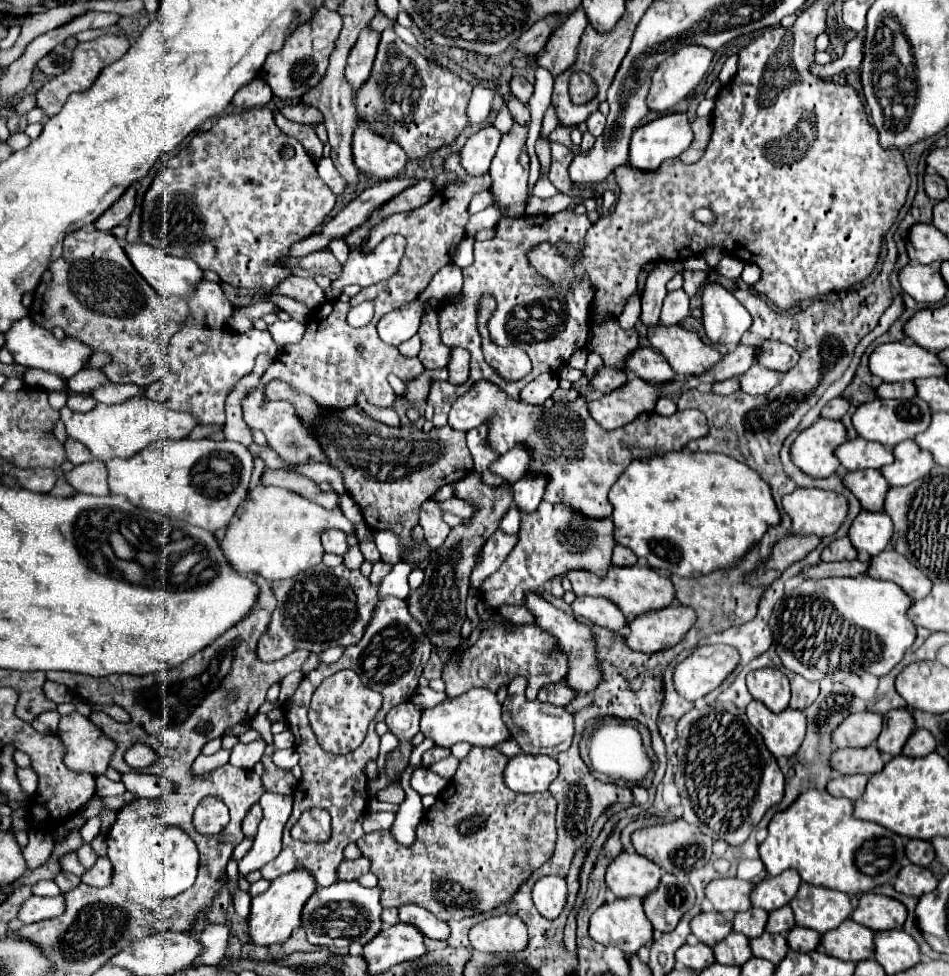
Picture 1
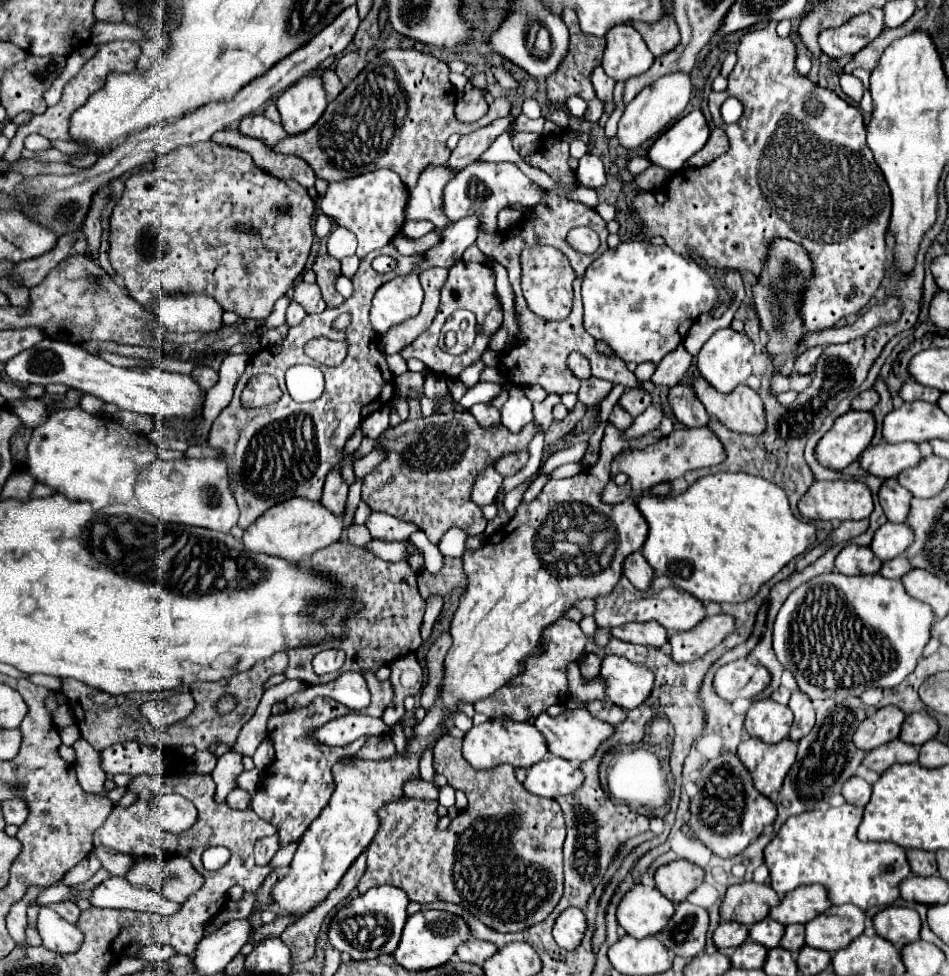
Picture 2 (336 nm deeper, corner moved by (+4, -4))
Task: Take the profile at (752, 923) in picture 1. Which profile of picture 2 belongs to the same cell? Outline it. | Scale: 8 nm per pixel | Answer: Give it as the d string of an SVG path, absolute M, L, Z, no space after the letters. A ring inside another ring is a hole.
M764 918L754 926L750 926L750 940L766 948L776 948L782 936L784 936L784 926L772 918Z

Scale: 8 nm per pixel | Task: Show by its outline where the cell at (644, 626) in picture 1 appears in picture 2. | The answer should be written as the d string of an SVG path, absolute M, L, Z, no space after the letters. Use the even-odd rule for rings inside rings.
M728 614L706 616L702 624L696 624L692 630L674 632L668 636L668 644L672 646L672 660L674 662L692 662L712 650L728 632L734 628L734 618Z

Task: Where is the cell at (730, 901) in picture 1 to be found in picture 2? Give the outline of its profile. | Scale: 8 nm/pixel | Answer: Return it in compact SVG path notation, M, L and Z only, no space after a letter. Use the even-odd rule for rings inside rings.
M742 882L728 888L722 904L720 916L724 922L740 922L744 926L752 926L764 920L772 906L780 902L778 894L766 886L756 882Z

